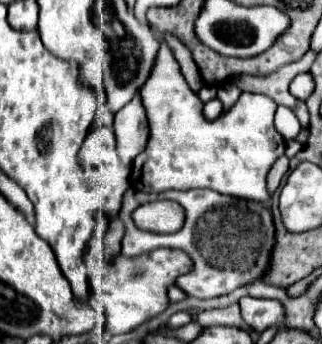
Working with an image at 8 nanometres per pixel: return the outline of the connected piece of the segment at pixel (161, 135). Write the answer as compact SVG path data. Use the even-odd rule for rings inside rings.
M159 38L159 52L155 58L155 64L151 68L149 78L145 80L141 88L141 98L147 108L149 118L149 142L147 148L135 158L133 172L131 172L131 184L137 190L145 192L165 192L165 190L189 190L189 188L209 188L225 196L253 200L259 204L269 204L269 192L265 188L265 176L271 168L271 164L284 155L286 149L285 138L275 130L273 126L273 114L277 104L267 98L265 94L253 94L253 92L241 92L237 104L227 114L221 114L217 120L205 120L203 118L203 102L199 96L187 86L177 60L173 58L173 50L165 42L165 38Z

